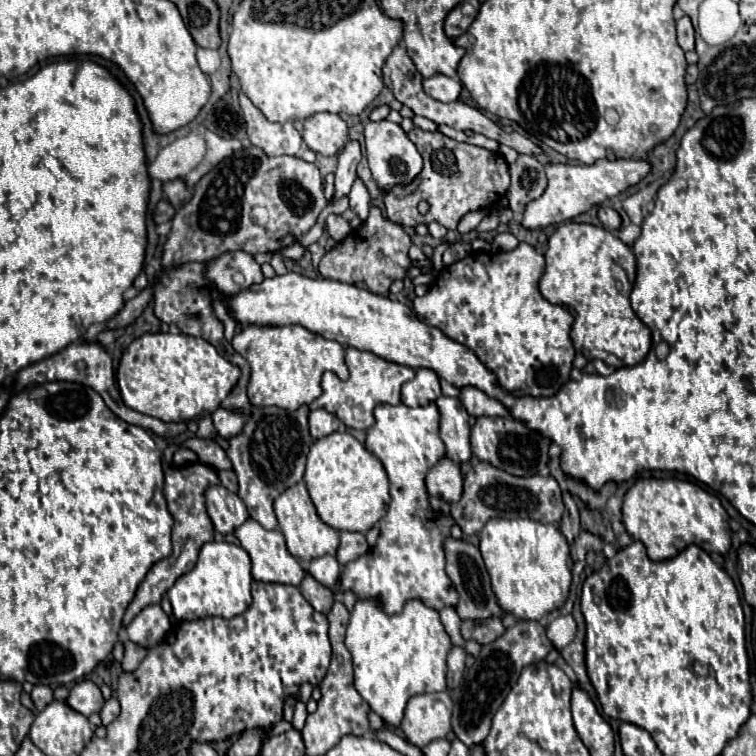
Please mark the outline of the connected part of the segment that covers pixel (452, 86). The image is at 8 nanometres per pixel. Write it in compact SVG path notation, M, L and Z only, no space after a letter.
M434 75L430 79L422 79L422 87L424 91L438 99L438 101L456 101L458 95L460 95L460 89L462 85L446 75Z

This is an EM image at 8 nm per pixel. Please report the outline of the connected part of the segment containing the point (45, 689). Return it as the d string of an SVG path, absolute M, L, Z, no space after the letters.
M36 685L30 695L32 695L32 701L38 711L42 711L50 701L54 701L54 691L48 685Z

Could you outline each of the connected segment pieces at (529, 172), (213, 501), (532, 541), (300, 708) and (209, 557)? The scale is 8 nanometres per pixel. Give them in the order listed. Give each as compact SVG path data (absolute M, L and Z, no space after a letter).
M520 155L514 165L510 165L510 175L512 183L508 189L508 199L510 199L510 209L516 219L522 219L522 213L526 205L540 197L540 193L546 187L546 173L544 165L530 155Z
M214 485L206 491L206 509L220 535L234 533L242 523L248 521L248 511L242 499L228 489Z
M490 519L480 531L480 551L490 573L498 603L516 619L538 621L566 601L572 583L571 569L568 569L570 545L556 525L532 519Z
M297 701L294 707L294 716L292 720L293 728L297 731L303 729L307 716L306 704L302 701Z
M212 541L202 547L196 567L184 573L172 585L172 589L168 591L168 599L172 603L172 611L178 621L194 621L194 619L204 619L212 615L230 619L230 617L242 615L250 607L252 603L250 585L252 585L250 555L234 543Z

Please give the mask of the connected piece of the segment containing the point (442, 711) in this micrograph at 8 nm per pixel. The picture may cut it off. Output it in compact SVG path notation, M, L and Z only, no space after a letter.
M424 693L408 701L400 729L412 745L422 747L450 733L450 715L452 699L448 693Z

